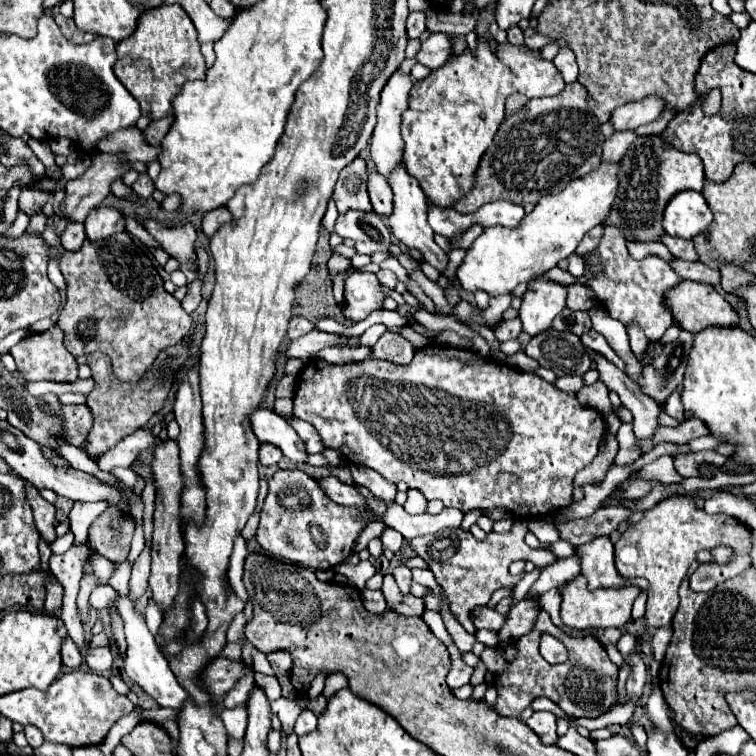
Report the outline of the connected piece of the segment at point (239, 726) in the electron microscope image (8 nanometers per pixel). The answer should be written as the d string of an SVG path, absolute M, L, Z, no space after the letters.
M236 706L236 708L224 708L220 714L226 730L228 730L228 738L236 738L242 740L246 734L246 722L248 722L248 714L244 706Z

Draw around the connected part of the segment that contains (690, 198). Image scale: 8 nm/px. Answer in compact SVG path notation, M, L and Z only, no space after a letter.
M682 190L680 194L674 194L668 200L664 208L662 226L666 234L690 240L696 234L704 232L710 222L712 222L712 212L704 196L694 190Z

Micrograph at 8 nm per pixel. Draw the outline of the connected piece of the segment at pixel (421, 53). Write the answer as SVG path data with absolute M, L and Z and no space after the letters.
M432 34L422 42L422 48L416 54L416 60L424 66L428 66L430 70L440 68L448 56L450 56L450 38L448 34Z

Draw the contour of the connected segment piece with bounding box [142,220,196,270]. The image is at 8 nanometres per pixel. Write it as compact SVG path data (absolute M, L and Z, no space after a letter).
M146 220L142 224L170 256L178 258L180 264L190 264L196 270L196 252L194 252L196 228L190 222L172 228L166 228L154 220Z

